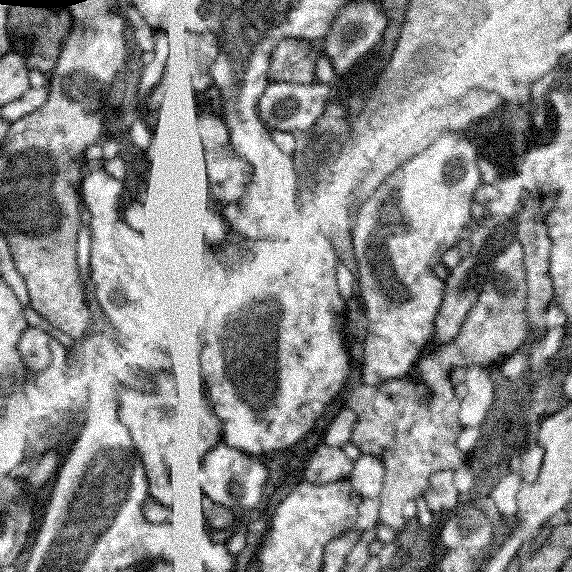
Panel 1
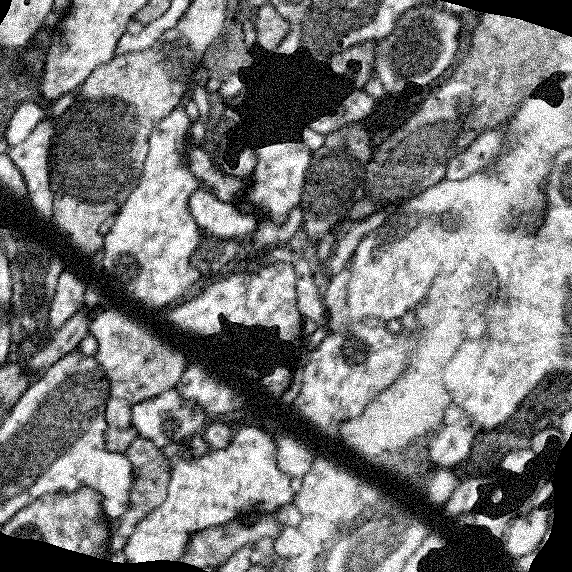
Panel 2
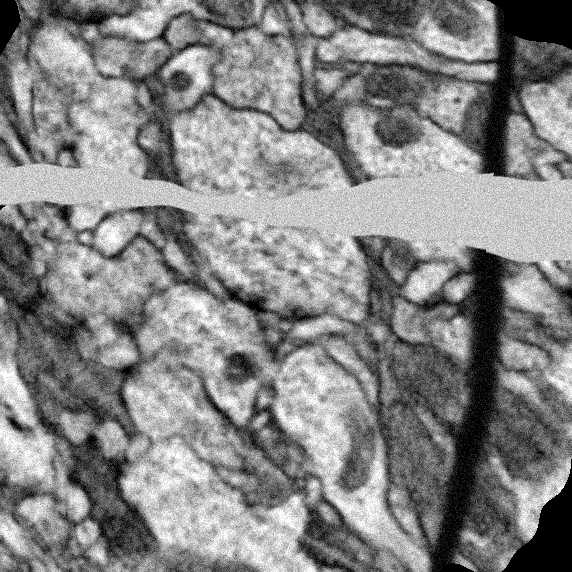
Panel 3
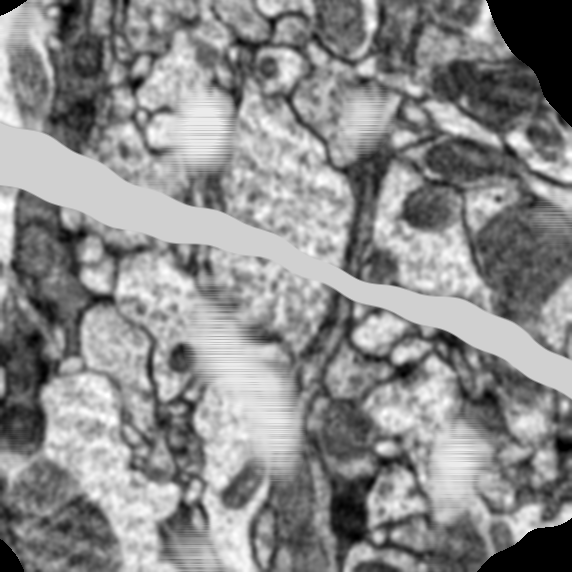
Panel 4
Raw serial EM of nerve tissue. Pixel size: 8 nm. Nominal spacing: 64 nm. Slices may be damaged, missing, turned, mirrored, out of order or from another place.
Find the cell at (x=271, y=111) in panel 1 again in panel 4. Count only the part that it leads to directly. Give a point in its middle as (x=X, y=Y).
(x=392, y=497)

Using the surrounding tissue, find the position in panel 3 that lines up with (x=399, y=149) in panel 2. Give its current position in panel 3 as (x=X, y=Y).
(x=439, y=459)

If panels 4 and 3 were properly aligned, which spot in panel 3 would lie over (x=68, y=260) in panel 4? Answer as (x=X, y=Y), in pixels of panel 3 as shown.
(x=84, y=353)

